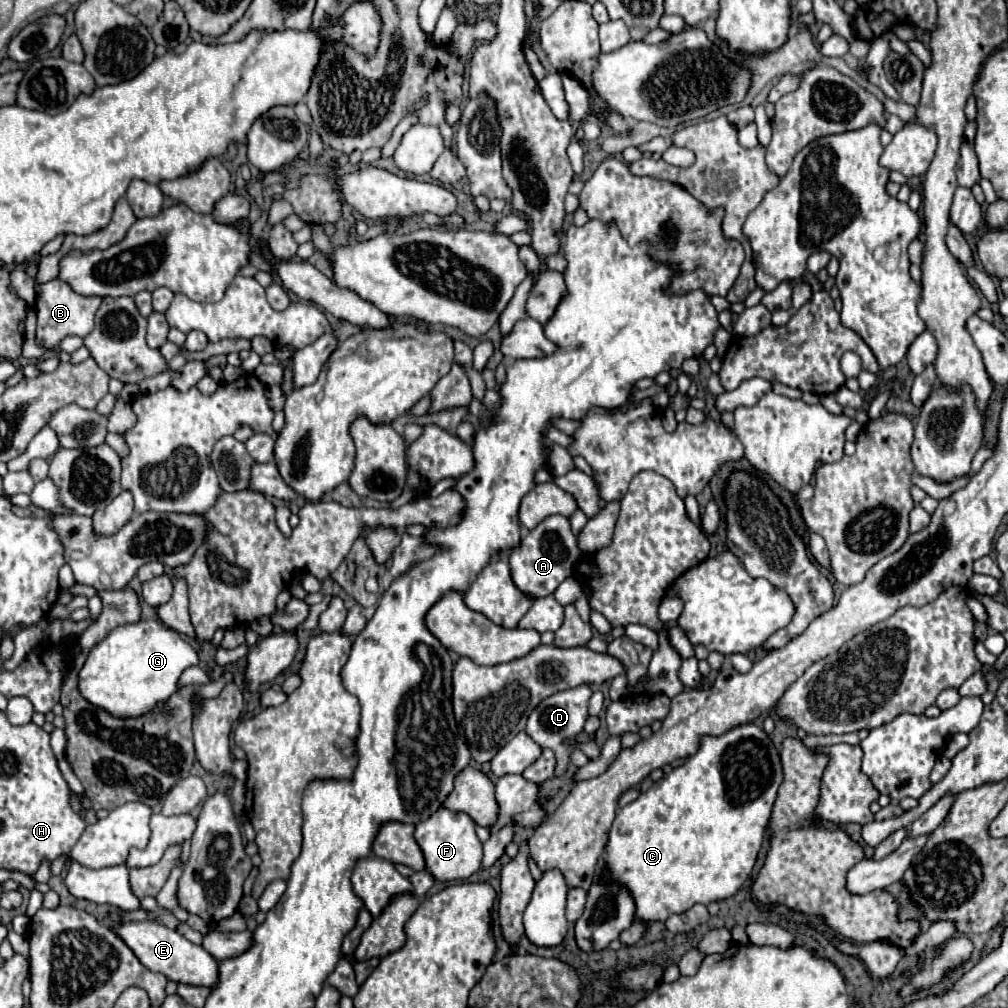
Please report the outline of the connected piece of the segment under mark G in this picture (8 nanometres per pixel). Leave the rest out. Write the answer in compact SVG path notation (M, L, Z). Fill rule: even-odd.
M139 620L135 624L117 626L89 650L79 670L79 692L87 702L113 716L141 716L153 710L159 700L167 700L179 690L177 680L181 672L195 664L197 654L179 632L157 620Z

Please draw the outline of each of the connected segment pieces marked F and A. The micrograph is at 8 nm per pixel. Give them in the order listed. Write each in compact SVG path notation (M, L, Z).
M441 806L425 822L417 824L415 840L425 854L427 870L437 880L443 880L443 882L467 880L471 874L475 874L481 868L483 844L479 842L479 838L475 834L475 822L465 812L453 812L453 810L447 810Z
M551 516L543 520L535 530L527 530L521 536L521 546L511 550L509 564L511 576L517 588L533 598L545 598L555 592L555 588L565 580L571 578L575 572L575 562L581 562L583 552L577 546L577 538L571 532L569 520L565 516Z

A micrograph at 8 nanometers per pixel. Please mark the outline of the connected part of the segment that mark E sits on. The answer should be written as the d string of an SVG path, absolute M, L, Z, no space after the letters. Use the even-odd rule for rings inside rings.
M143 920L143 922L115 922L111 926L115 934L135 952L139 962L149 968L151 972L165 974L169 980L183 982L183 984L193 984L193 986L215 986L217 984L217 960L207 954L201 946L189 942L183 938L177 930L171 930L155 920Z

